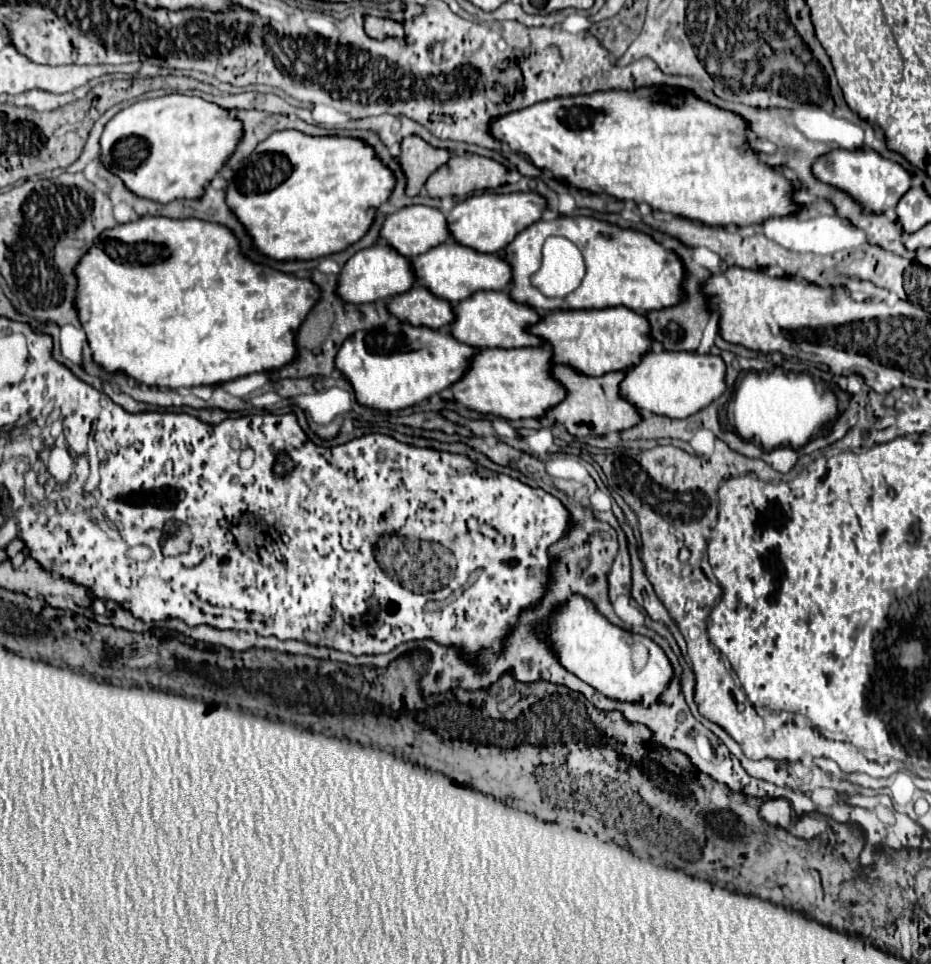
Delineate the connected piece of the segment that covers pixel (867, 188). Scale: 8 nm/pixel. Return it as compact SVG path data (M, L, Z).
M861 147L855 151L849 149L829 151L811 165L811 171L819 181L845 191L855 203L861 205L863 213L875 213L875 215L891 211L897 205L897 201L903 197L903 193L911 187L911 175L899 163L883 159L871 147Z

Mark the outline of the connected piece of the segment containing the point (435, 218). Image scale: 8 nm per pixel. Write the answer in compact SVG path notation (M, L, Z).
M409 205L409 207L403 207L401 211L385 217L385 221L379 229L379 239L389 243L389 247L393 247L399 255L413 259L413 257L425 253L427 249L445 243L449 239L449 229L447 229L445 215L439 209L425 207L425 205Z

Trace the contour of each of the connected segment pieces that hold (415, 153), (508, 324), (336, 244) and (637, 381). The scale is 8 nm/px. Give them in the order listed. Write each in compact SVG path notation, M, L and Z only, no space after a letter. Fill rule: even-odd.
M415 135L405 137L401 141L401 155L399 155L399 165L407 177L405 193L409 197L415 197L423 189L427 177L441 165L445 165L449 157L451 151L435 149L427 145L421 137Z
M479 291L467 297L467 301L459 301L453 305L455 321L451 321L451 335L471 347L501 347L501 349L515 349L515 347L531 347L543 345L539 337L527 333L527 327L539 321L539 313L535 313L527 305L519 305L511 301L505 291Z
M279 131L279 133L273 133L271 137L267 137L267 141L261 141L255 147L255 153L251 153L251 157L235 173L235 179L225 187L225 203L231 209L231 213L237 217L237 221L245 227L245 231L251 237L251 245L257 251L261 251L263 255L267 255L275 261L309 261L309 259L319 259L319 257L331 255L331 253L339 253L339 251L347 249L351 243L359 241L367 233L369 225L373 223L377 207L383 205L389 199L393 187L395 187L393 173L375 157L375 151L369 145L361 143L359 139L351 139L351 137L311 137L311 135L305 135L305 133L299 133L299 131Z
M683 351L643 353L643 361L639 361L639 365L625 369L625 377L619 383L619 395L637 409L647 409L669 419L687 419L725 391L723 377L725 363L715 355L695 355Z

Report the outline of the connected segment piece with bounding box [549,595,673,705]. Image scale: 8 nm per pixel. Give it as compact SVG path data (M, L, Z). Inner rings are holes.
M573 595L569 603L551 617L549 641L561 665L607 699L655 705L673 679L673 665L659 645L611 625L603 615L589 609L581 595ZM641 641L643 645L639 647Z

